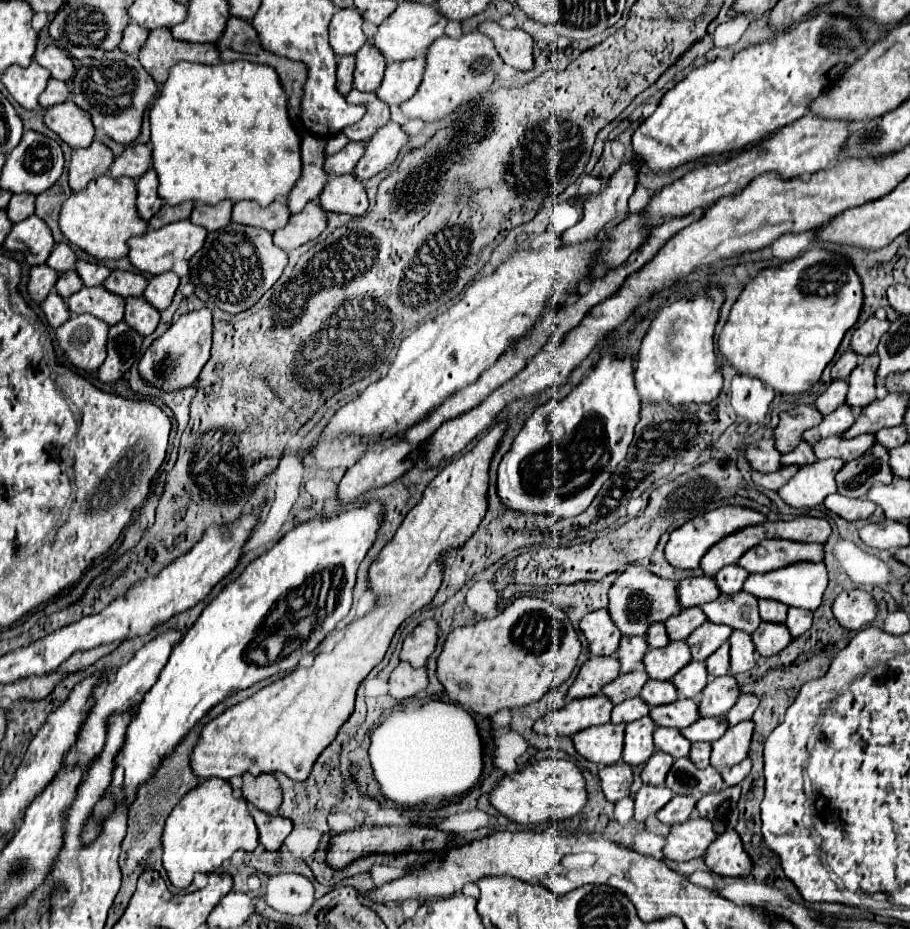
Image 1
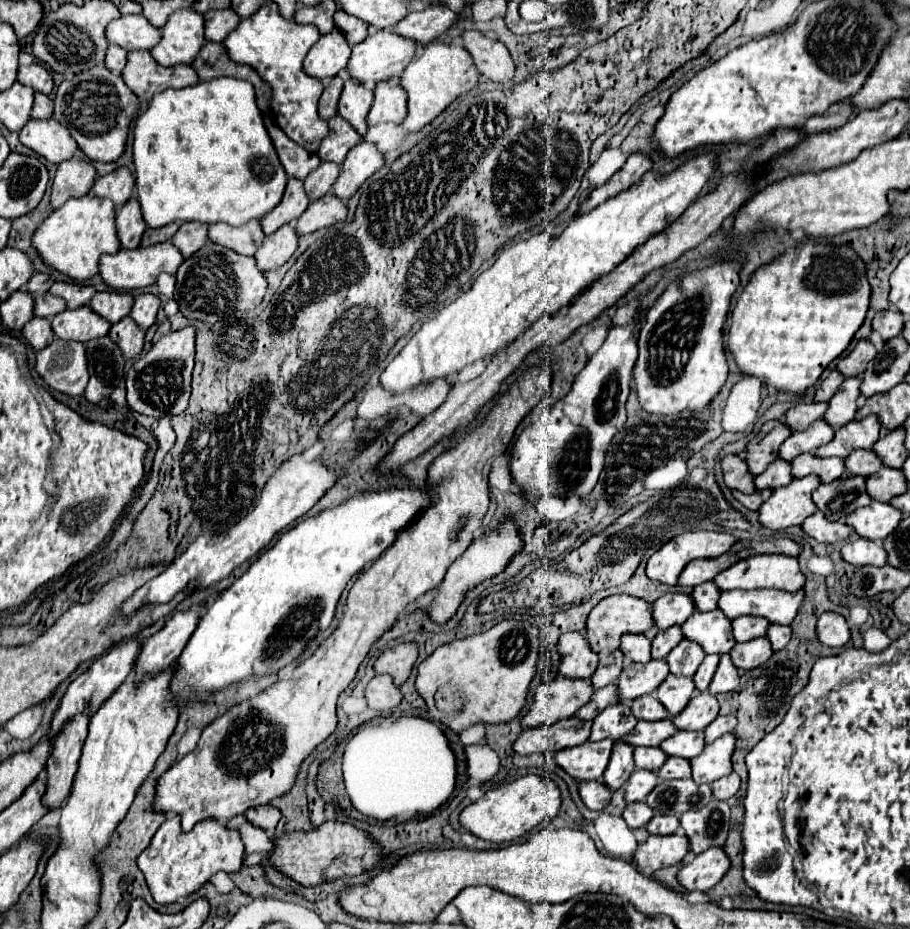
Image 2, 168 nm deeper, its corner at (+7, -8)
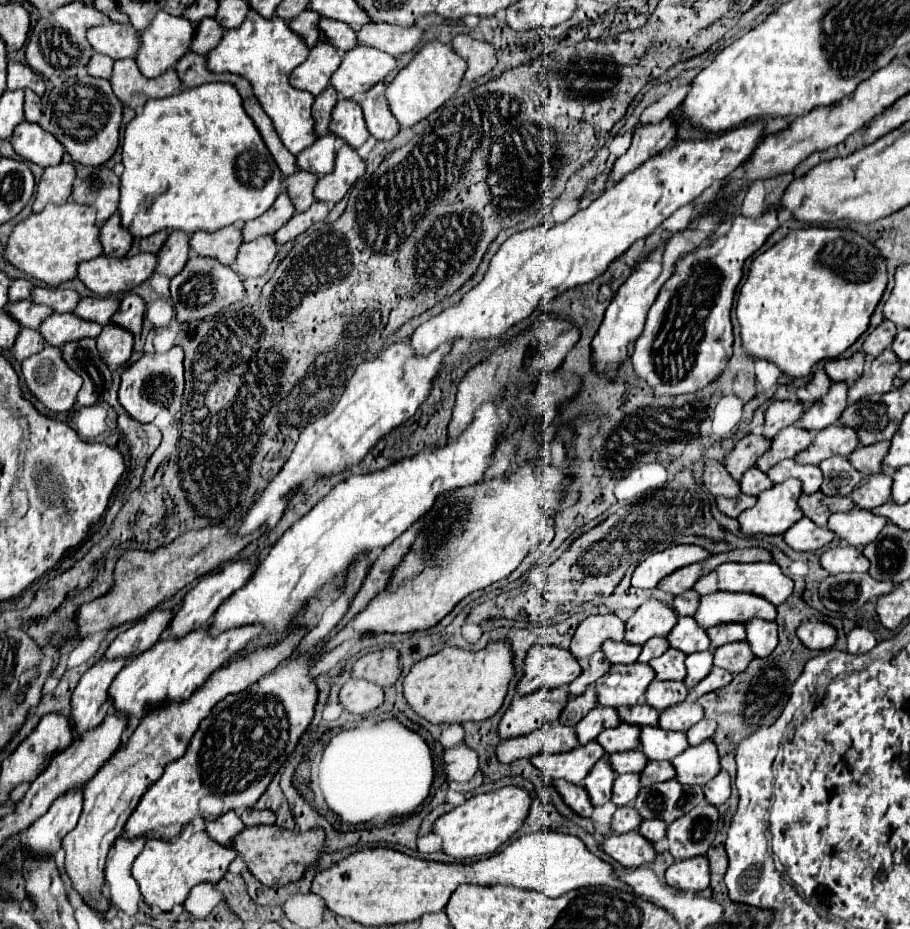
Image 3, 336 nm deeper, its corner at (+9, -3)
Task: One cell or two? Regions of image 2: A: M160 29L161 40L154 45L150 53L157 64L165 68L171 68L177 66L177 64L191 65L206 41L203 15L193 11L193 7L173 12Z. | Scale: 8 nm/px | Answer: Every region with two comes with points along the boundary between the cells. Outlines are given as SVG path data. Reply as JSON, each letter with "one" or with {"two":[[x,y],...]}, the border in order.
{"A":"one"}

